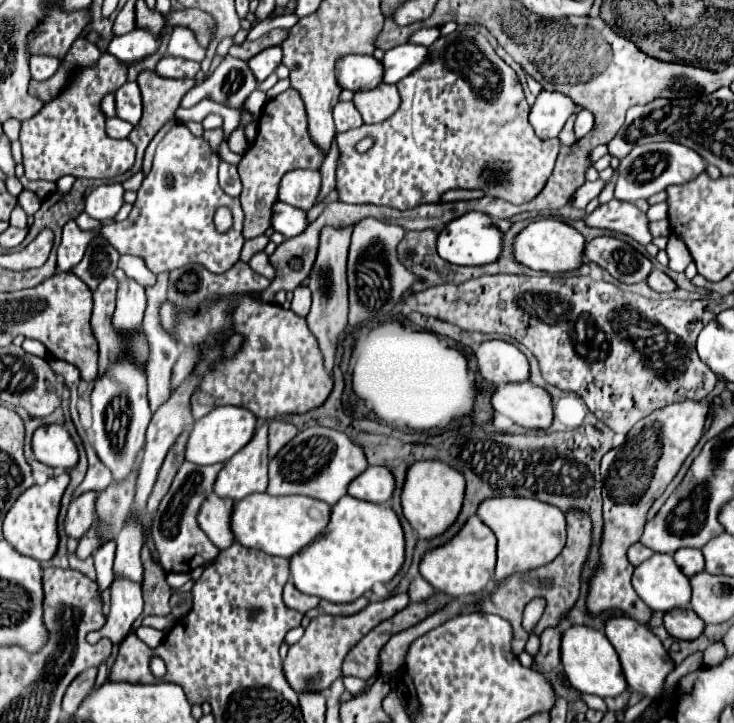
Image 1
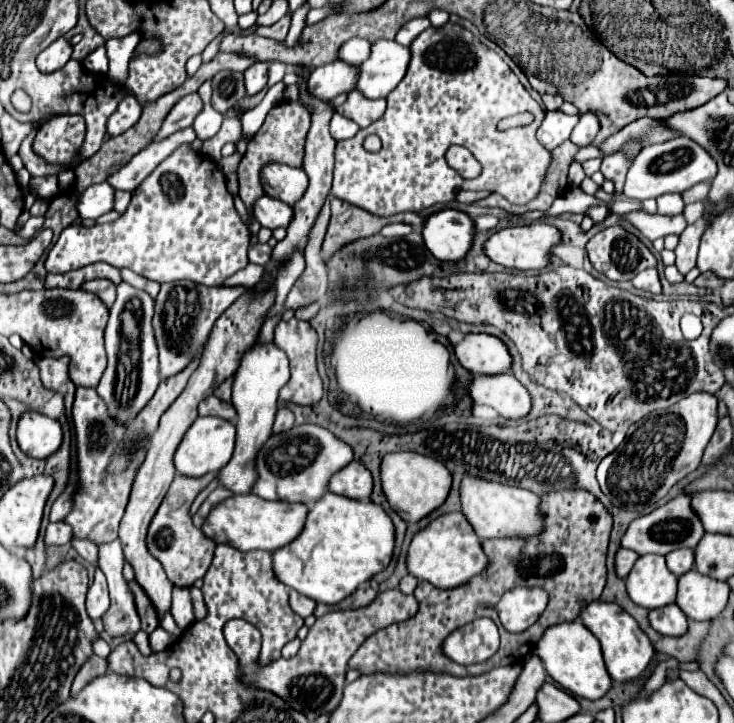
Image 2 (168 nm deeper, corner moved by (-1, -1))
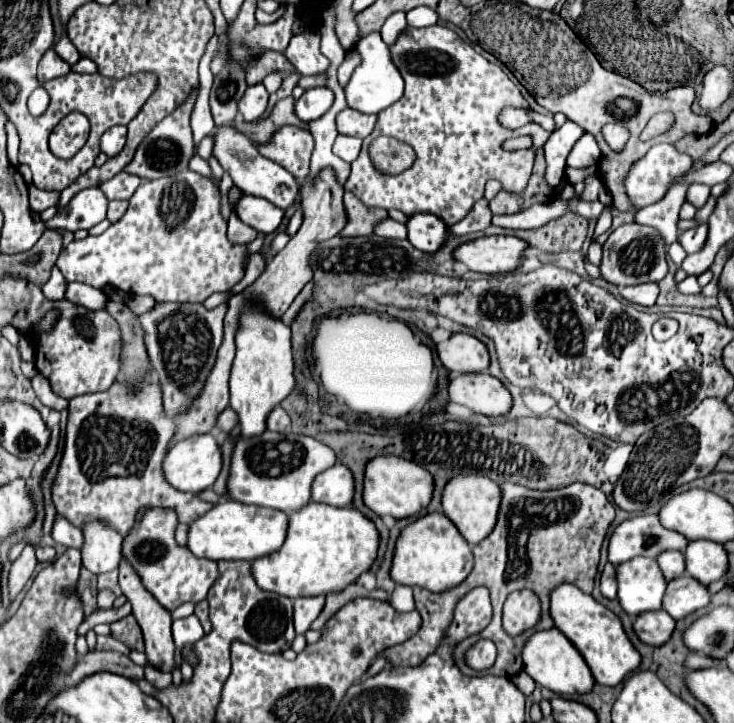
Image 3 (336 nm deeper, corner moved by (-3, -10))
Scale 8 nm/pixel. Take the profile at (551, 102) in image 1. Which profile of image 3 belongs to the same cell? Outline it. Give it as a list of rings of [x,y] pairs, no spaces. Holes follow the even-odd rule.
[[[567,120],[559,130],[555,130],[543,146],[545,160],[547,160],[547,182],[551,186],[561,184],[565,172],[565,160],[571,146],[583,136],[583,128],[571,120]]]

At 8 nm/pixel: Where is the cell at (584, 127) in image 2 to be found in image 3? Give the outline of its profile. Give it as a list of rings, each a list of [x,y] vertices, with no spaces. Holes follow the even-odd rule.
[[[585,132],[585,134],[575,142],[573,150],[569,152],[569,156],[567,156],[567,166],[571,166],[571,168],[587,168],[587,166],[599,164],[599,160],[601,160],[601,150],[599,150],[595,138]]]

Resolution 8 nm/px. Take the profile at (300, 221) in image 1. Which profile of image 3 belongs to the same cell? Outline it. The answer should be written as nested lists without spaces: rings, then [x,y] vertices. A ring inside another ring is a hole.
[[[243,194],[243,198],[237,204],[237,216],[257,232],[273,234],[283,224],[285,214],[281,208],[275,208],[263,198]]]

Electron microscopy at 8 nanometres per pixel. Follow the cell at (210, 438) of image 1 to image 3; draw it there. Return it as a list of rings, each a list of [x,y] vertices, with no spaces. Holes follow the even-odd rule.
[[[195,434],[173,444],[173,448],[167,452],[165,462],[163,462],[163,472],[165,472],[167,482],[181,492],[193,492],[193,494],[205,488],[211,488],[221,468],[223,468],[223,454],[213,434]]]

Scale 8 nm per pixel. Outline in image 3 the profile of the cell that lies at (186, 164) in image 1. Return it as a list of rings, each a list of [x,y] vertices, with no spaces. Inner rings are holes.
[[[185,170],[183,174],[177,174],[177,176],[167,176],[167,178],[159,178],[159,180],[145,180],[137,188],[137,192],[131,196],[129,210],[125,212],[125,216],[119,222],[111,224],[103,234],[87,236],[85,240],[73,240],[69,246],[65,246],[59,254],[59,258],[57,258],[57,268],[61,270],[61,274],[65,276],[67,282],[83,282],[83,284],[89,284],[89,286],[95,286],[95,288],[113,286],[113,288],[129,292],[129,294],[131,292],[149,294],[157,302],[205,302],[207,296],[211,296],[215,292],[231,290],[237,282],[241,282],[241,278],[245,276],[245,266],[243,266],[245,258],[247,258],[247,246],[245,244],[233,244],[227,238],[227,220],[221,216],[221,192],[219,192],[219,188],[211,180],[203,178],[201,174]]]

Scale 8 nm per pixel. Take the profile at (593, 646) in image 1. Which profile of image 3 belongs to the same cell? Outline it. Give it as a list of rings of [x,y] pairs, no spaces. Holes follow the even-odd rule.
[[[557,628],[551,630],[543,630],[543,632],[535,632],[523,650],[523,664],[525,664],[525,672],[539,684],[549,688],[555,694],[561,696],[575,696],[575,694],[589,694],[595,686],[595,678],[585,662],[585,658],[581,656],[581,652],[571,644],[571,640],[565,638],[563,632],[559,632]]]

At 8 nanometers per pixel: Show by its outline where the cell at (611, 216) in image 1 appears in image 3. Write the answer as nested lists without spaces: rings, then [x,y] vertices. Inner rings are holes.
[[[701,224],[697,228],[685,230],[679,236],[679,244],[685,248],[687,254],[693,254],[693,252],[699,252],[699,246],[703,246],[705,238],[707,238],[707,224]]]

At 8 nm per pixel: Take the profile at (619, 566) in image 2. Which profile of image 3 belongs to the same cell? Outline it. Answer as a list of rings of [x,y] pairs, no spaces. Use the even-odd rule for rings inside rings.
[[[607,562],[605,564],[605,570],[601,574],[601,592],[609,600],[617,598],[617,570],[615,568],[617,568],[615,564]]]

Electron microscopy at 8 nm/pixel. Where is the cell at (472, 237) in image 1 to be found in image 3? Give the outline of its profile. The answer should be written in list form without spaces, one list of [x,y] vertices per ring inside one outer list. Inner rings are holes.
[[[413,214],[407,222],[409,242],[427,254],[441,250],[449,236],[449,226],[433,214]]]

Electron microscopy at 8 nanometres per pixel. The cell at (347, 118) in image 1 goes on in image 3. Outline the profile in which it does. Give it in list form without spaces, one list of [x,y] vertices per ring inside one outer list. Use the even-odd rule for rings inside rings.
[[[337,136],[333,144],[333,152],[343,158],[345,162],[353,162],[359,156],[361,150],[361,138],[351,138],[351,136]]]

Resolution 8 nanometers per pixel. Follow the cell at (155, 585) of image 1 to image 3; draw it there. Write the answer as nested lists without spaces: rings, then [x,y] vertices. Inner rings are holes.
[[[133,614],[121,618],[119,622],[111,624],[111,630],[113,630],[113,636],[121,642],[125,642],[129,648],[137,648],[137,650],[145,650],[145,644],[143,644],[143,632],[135,620]]]

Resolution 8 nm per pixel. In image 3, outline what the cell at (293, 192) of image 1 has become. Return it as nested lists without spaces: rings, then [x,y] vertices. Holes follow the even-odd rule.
[[[219,126],[215,128],[215,146],[213,146],[213,156],[221,162],[221,166],[225,170],[229,170],[233,182],[251,196],[259,196],[269,200],[271,204],[279,206],[281,210],[287,210],[289,206],[295,204],[297,196],[299,196],[299,184],[297,178],[293,178],[283,166],[279,166],[277,162],[271,162],[267,158],[263,158],[257,152],[257,146],[245,138],[243,134],[239,134],[235,128],[229,126]]]

